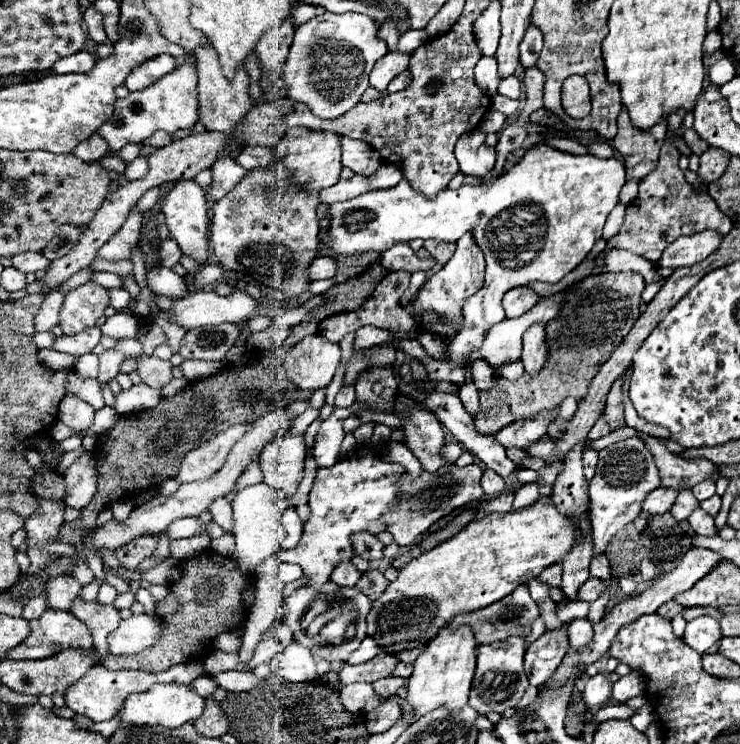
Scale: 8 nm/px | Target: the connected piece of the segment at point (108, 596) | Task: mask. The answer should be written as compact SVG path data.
M103 583L99 589L99 595L97 595L97 601L103 605L107 605L107 603L111 605L115 601L115 597L117 597L117 591L109 583Z

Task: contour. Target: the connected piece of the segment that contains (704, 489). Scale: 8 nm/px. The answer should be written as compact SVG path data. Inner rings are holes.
M701 481L701 485L695 485L691 491L699 501L709 499L715 495L715 481Z

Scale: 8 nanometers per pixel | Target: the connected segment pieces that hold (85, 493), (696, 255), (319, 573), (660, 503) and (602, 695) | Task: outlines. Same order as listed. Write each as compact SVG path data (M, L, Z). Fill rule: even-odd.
M91 453L81 455L67 471L65 471L67 497L65 505L73 509L85 509L93 495L97 493L97 469L91 459Z
M701 231L689 237L679 237L675 243L671 243L663 257L659 259L659 267L687 267L693 265L705 257L709 257L709 253L713 253L713 249L717 249L717 245L721 245L723 235L717 231Z
M363 443L357 445L355 453L339 459L333 467L319 467L309 493L309 519L303 523L303 537L293 549L279 549L283 563L297 563L303 569L305 583L309 587L323 587L337 563L351 561L355 555L351 537L359 531L367 531L373 519L379 519L393 501L397 501L397 483L405 473L399 463L387 463L377 457L381 445Z
M659 487L653 493L649 493L649 497L643 503L643 511L647 513L667 513L673 505L673 501L677 499L677 489L665 489Z
M595 675L595 677L589 677L589 681L585 683L585 693L583 693L583 699L587 703L587 707L595 707L595 705L603 705L607 703L611 695L611 681L607 675Z

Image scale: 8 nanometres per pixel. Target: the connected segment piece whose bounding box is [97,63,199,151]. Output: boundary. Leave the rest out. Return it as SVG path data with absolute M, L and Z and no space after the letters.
M185 63L147 89L129 93L125 99L117 99L111 119L97 133L101 133L101 137L109 143L111 151L119 151L127 143L141 143L159 129L175 133L177 129L193 127L199 119L197 109L197 65Z

